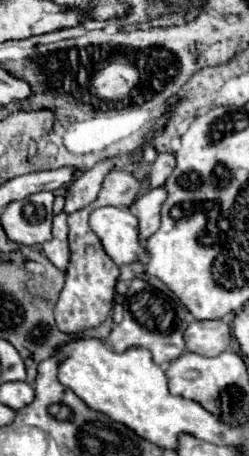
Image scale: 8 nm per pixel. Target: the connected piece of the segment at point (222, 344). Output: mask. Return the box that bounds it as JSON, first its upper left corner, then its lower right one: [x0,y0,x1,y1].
[184,320,232,356]

